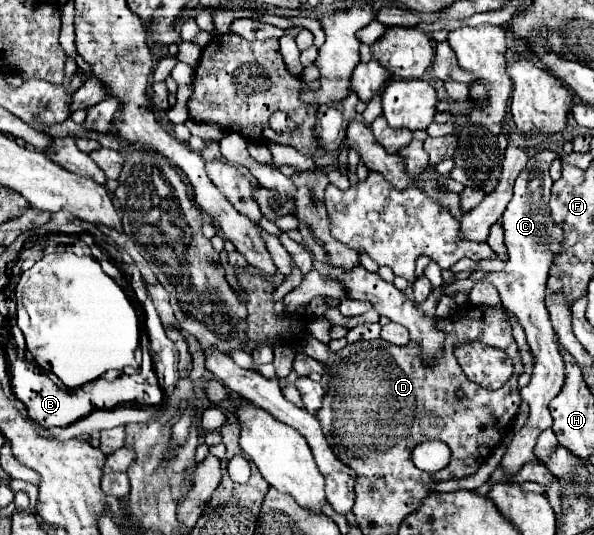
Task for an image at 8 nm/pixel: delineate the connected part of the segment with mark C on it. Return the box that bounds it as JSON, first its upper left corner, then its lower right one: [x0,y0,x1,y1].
[472,150,564,474]

